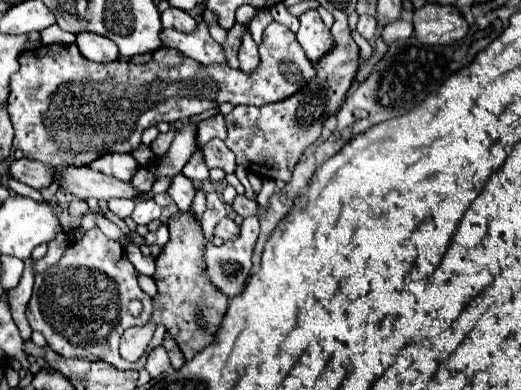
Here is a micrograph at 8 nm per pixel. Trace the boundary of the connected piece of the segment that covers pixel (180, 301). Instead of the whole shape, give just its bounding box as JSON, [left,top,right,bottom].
[121,212,229,370]

